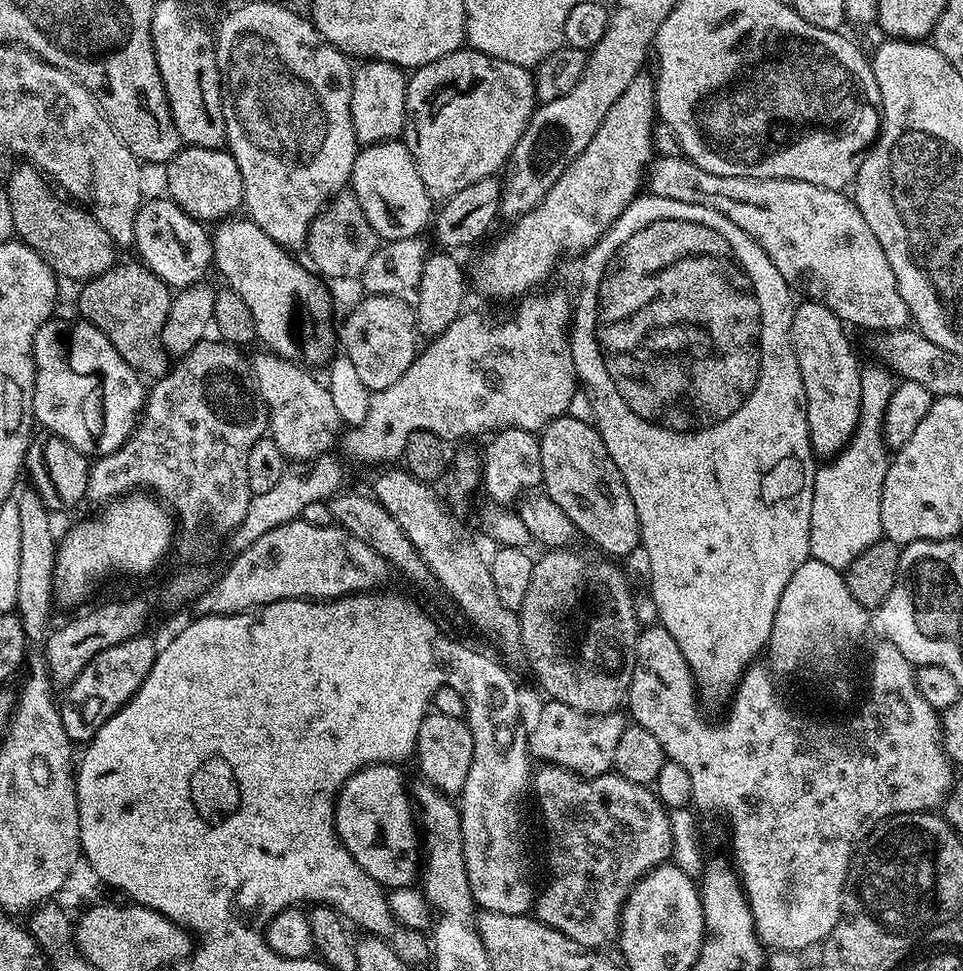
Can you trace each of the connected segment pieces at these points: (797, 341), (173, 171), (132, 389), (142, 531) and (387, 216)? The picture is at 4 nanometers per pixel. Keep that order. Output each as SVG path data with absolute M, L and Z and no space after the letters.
M805 299L792 310L790 342L798 358L802 386L806 394L806 418L812 451L817 457L831 458L841 452L858 424L860 417L860 370L852 344L848 341L846 325L819 300Z
M192 145L181 147L165 165L164 171L169 199L201 223L214 224L227 219L237 213L234 211L240 210L243 205L244 187L241 170L227 149Z
M53 318L41 324L34 334L32 353L36 363L36 377L32 415L39 427L41 424L48 428L44 430L51 435L70 442L70 446L74 446L74 450L78 450L83 456L99 458L121 448L136 428L140 413L144 411L146 384L140 373L125 362L118 350L114 350L110 338L106 338L102 330L82 319L77 319L75 323Z
M137 490L126 496L107 501L97 516L80 520L64 537L59 537L54 562L54 600L57 605L72 608L84 604L96 592L96 587L111 576L148 576L164 560L172 540L174 544L174 520L169 509L155 496Z
M397 138L394 140L383 140L377 144L369 144L361 147L357 151L354 158L354 166L352 167L352 179L350 181L350 190L358 198L358 206L362 206L362 214L366 214L366 222L370 222L370 226L374 226L376 235L380 237L381 241L397 240L398 238L410 238L411 236L421 235L425 230L424 227L429 227L430 221L434 216L434 200L429 196L426 186L422 186L422 178L418 174L418 166L414 162L414 158L410 154L410 150L404 145L403 139Z

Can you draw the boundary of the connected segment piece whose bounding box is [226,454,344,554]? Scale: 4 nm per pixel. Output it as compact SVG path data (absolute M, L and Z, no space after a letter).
M325 454L317 456L314 460L289 463L284 469L282 479L271 490L266 490L266 494L253 496L246 510L246 518L242 518L242 522L232 531L232 535L226 541L229 553L235 554L246 550L251 544L258 542L262 534L274 530L274 526L282 526L291 520L299 520L302 510L306 510L310 502L327 501L341 491L343 484L340 483L344 480L344 472L334 457L335 455Z

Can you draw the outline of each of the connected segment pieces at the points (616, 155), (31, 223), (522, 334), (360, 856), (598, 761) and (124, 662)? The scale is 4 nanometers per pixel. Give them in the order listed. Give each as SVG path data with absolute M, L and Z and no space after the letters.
M641 74L626 86L626 94L610 106L606 118L602 118L602 126L598 126L598 134L590 138L590 146L562 170L558 182L550 186L546 198L534 210L530 210L525 216L517 216L515 220L507 225L508 229L492 244L489 252L480 256L476 269L470 272L470 280L476 283L476 288L484 296L493 296L496 300L508 300L511 296L523 297L531 293L552 271L556 263L563 258L567 252L583 254L592 245L598 243L608 231L608 227L614 223L622 210L630 202L641 195L642 185L646 180L646 169L654 159L652 147L652 130L657 123L656 114L656 85L653 77Z
M20 162L17 165L17 168L8 176L8 189L6 189L10 202L13 233L31 246L52 267L52 271L56 273L57 277L63 279L65 276L68 280L76 280L75 282L93 280L106 274L106 270L115 266L118 263L117 245L113 244L110 234L106 234L106 230L102 230L102 226L98 226L98 222L89 214L88 209L57 194L44 173L32 164Z
M552 292L549 296L536 296L540 294L528 294L519 301L520 304L512 312L512 317L504 316L501 320L495 320L492 316L483 316L480 312L465 311L458 318L454 318L454 322L450 322L450 326L446 326L446 330L441 336L435 337L431 341L432 344L428 349L417 351L414 362L410 366L410 370L406 370L406 374L402 374L402 378L398 378L398 382L394 382L394 386L386 386L386 390L378 390L371 393L367 398L368 409L364 412L364 421L357 428L352 428L343 433L342 448L344 444L344 452L352 460L357 460L360 464L384 464L380 466L388 466L393 462L399 461L404 455L404 447L406 446L406 438L410 438L410 434L414 434L418 430L426 430L430 434L434 434L438 439L451 442L451 440L460 440L463 436L480 436L491 433L493 430L501 428L517 428L518 430L526 430L527 432L535 432L537 434L543 432L544 428L550 421L559 416L565 415L568 411L570 398L578 391L578 381L576 378L576 367L574 366L574 358L572 357L572 346L570 343L570 321L574 315L574 304L564 292Z
M371 764L353 774L336 795L336 835L346 850L370 874L370 878L383 884L385 889L407 888L417 879L418 865L422 860L422 840L414 819L414 805L409 789L404 788L404 776L396 764Z
M549 699L547 703L537 714L532 729L526 732L529 753L535 759L537 756L537 761L557 764L559 768L576 772L579 776L600 776L603 772L613 771L614 749L626 727L625 717L619 711L599 714L579 712L553 699Z
M141 634L126 642L118 642L118 646L110 646L90 658L86 670L82 670L82 674L78 674L78 678L74 678L74 682L63 693L64 700L60 704L62 726L72 741L91 740L93 734L115 712L122 710L122 706L134 698L138 686L146 682L146 674L150 674L154 666L157 651L158 644L148 634Z

